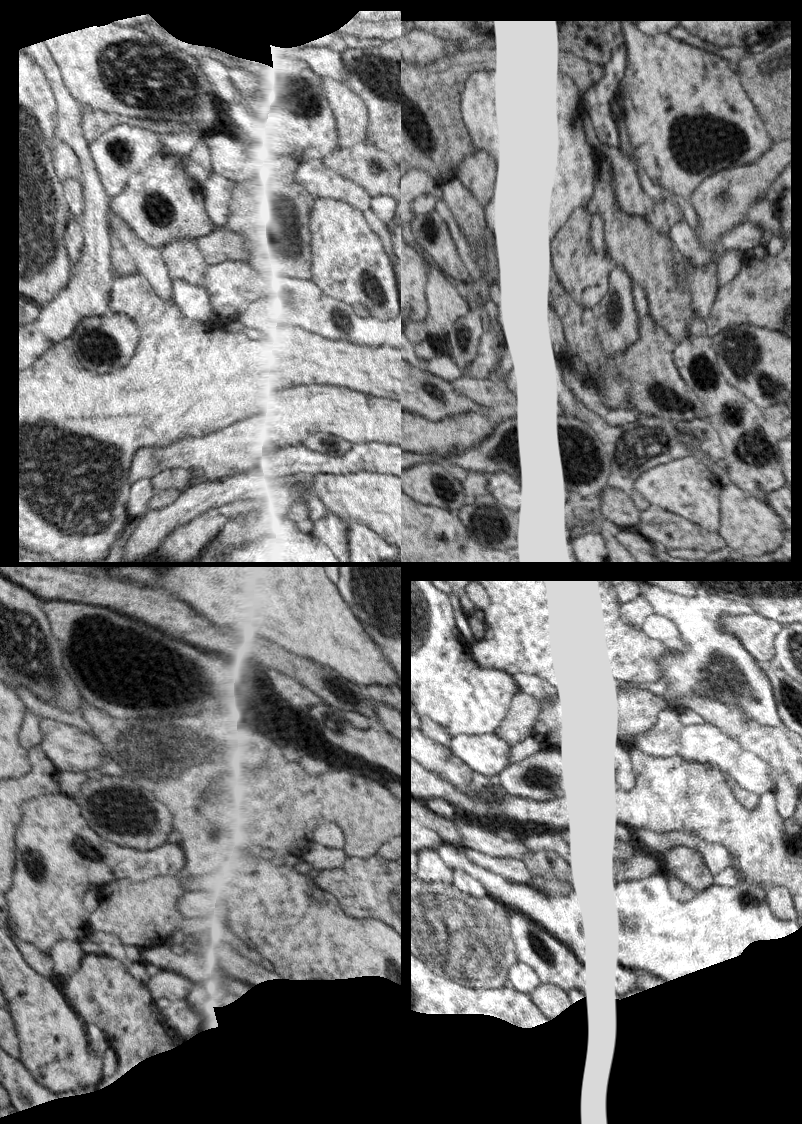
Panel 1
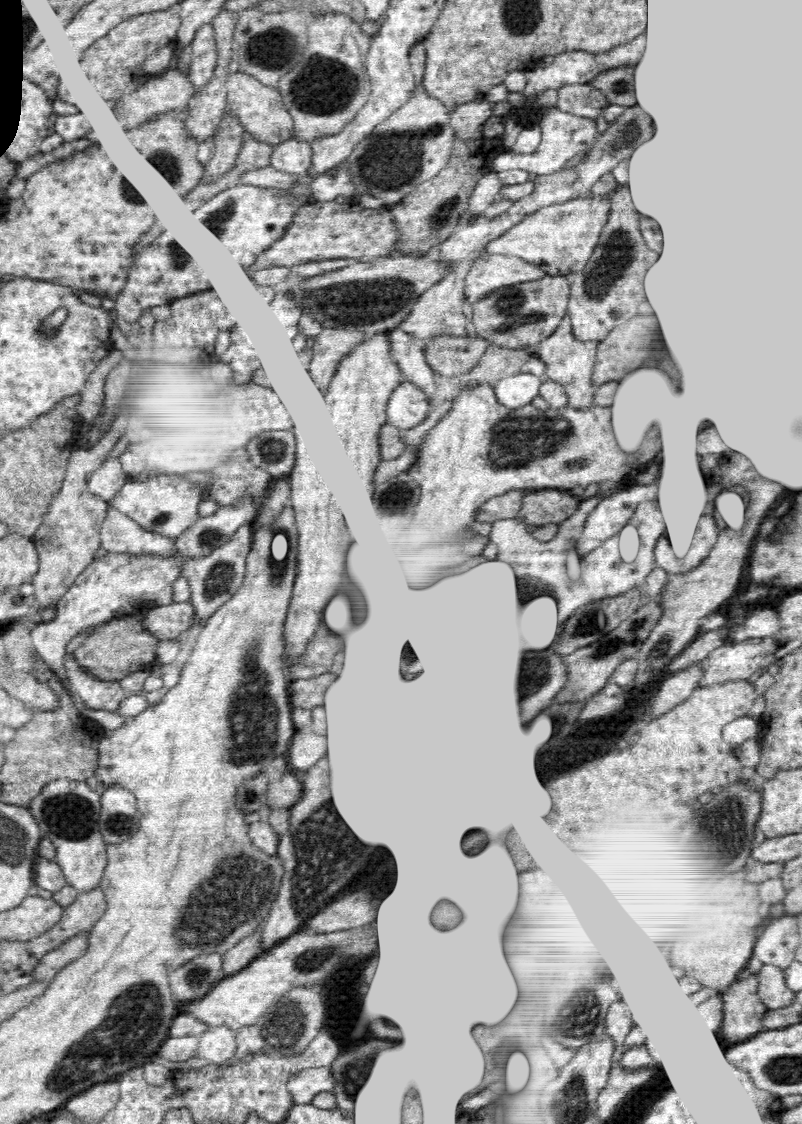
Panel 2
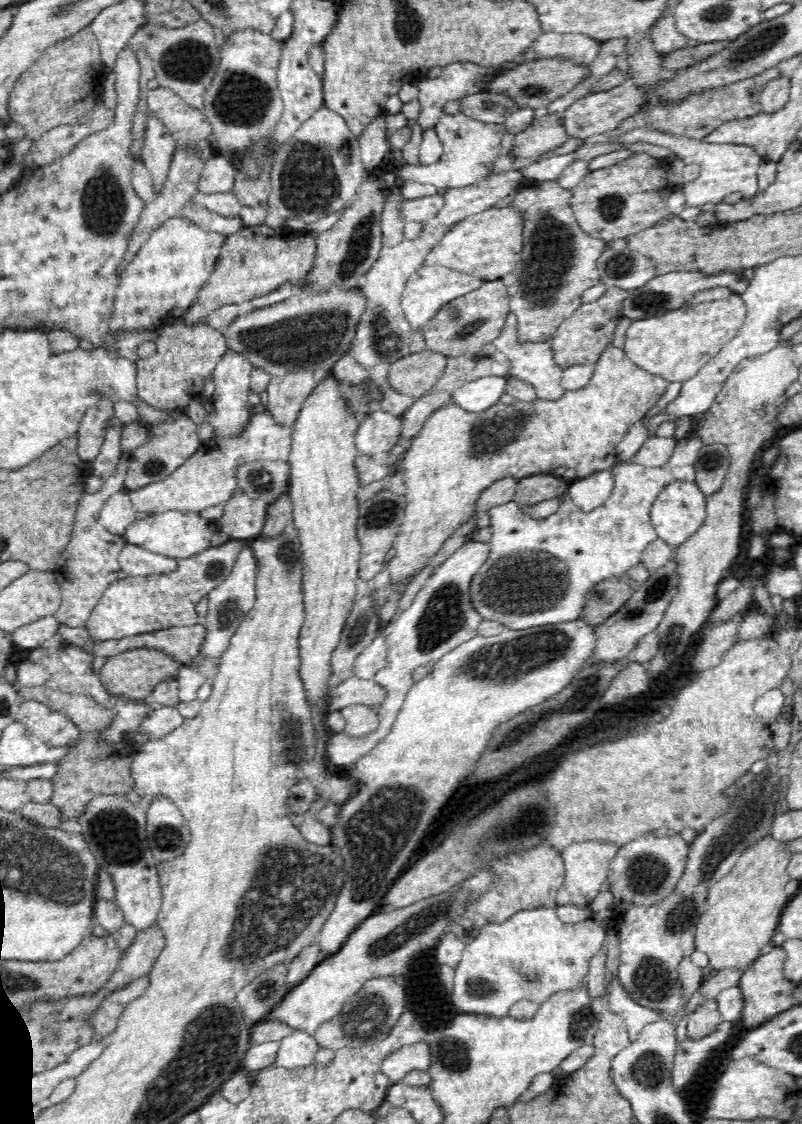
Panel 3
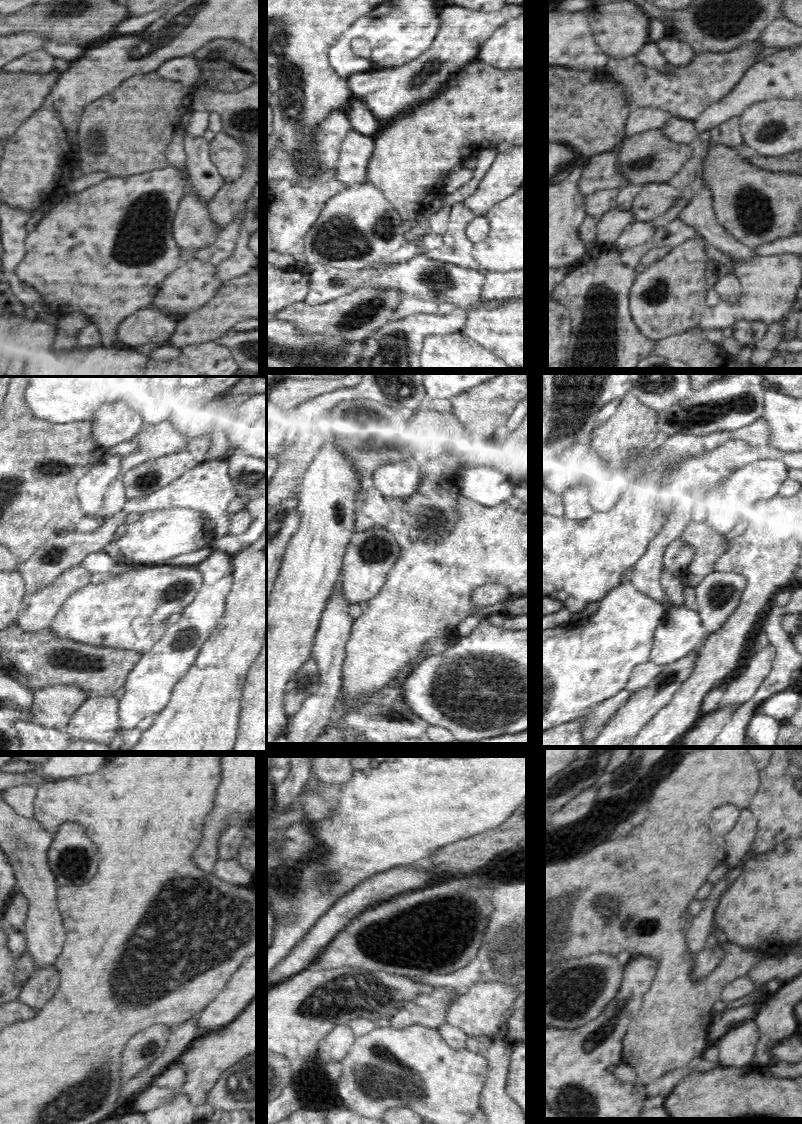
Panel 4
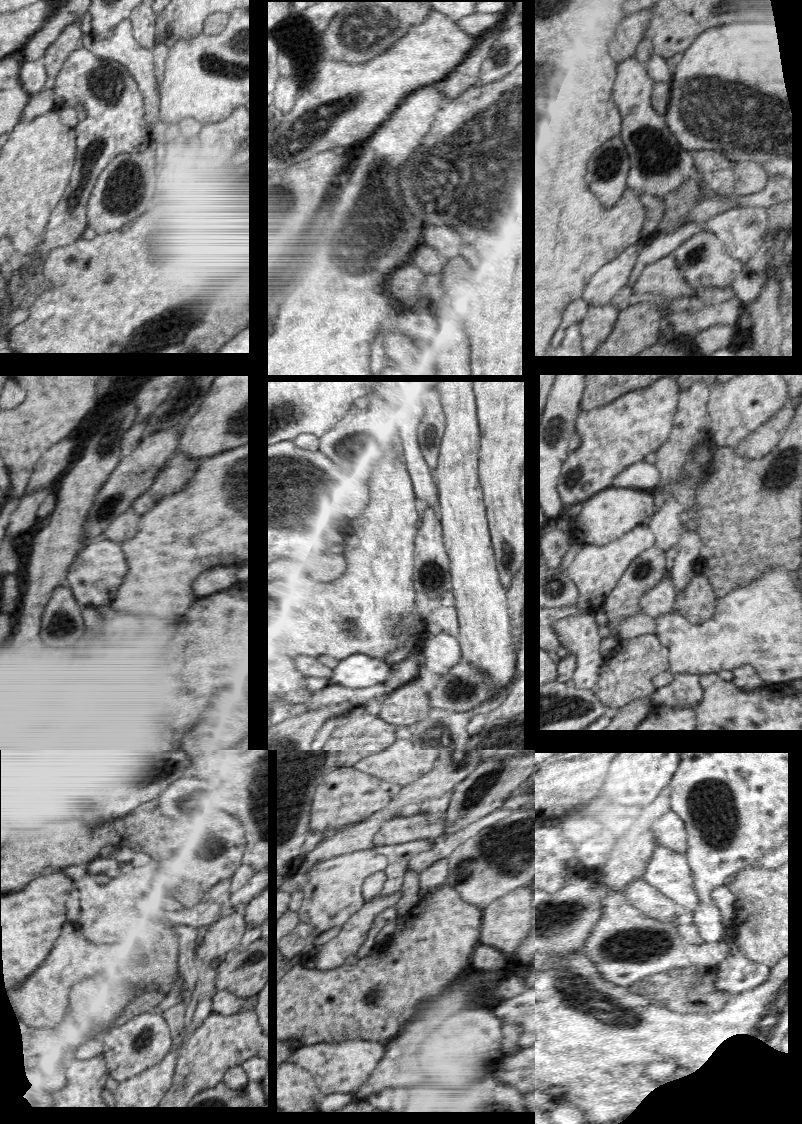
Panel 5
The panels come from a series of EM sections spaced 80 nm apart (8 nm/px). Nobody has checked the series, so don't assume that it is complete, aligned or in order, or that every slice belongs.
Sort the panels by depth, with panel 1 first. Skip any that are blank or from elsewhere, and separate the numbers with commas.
1, 4, 5, 3, 2

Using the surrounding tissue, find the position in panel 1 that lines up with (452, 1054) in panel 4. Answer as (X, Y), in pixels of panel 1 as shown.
(18, 739)

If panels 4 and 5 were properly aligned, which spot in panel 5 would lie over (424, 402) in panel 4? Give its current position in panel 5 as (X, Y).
(413, 728)

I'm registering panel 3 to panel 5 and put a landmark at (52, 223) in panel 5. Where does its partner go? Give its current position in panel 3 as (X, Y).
(727, 855)

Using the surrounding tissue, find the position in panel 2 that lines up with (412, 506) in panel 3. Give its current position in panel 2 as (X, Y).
(427, 497)

